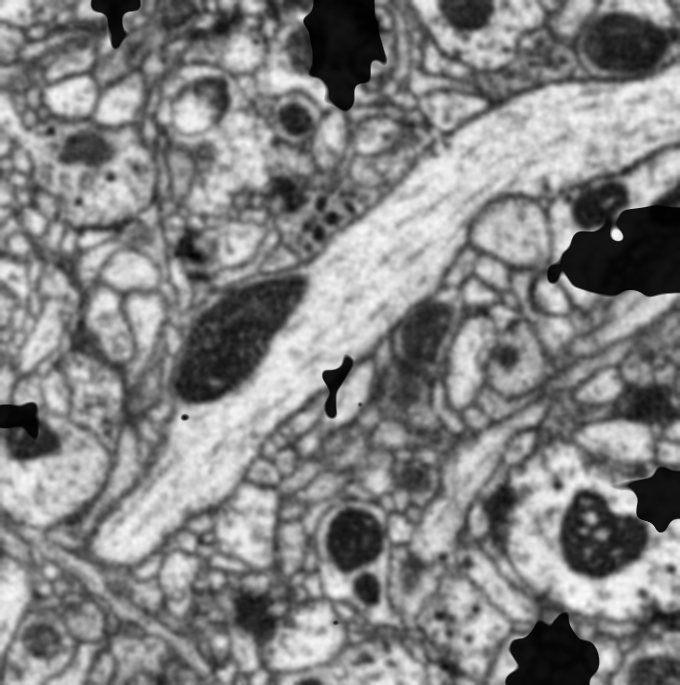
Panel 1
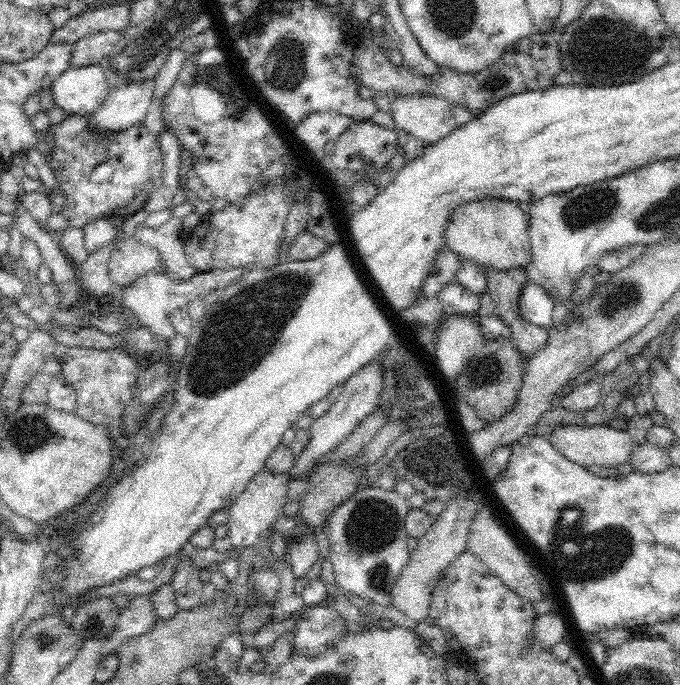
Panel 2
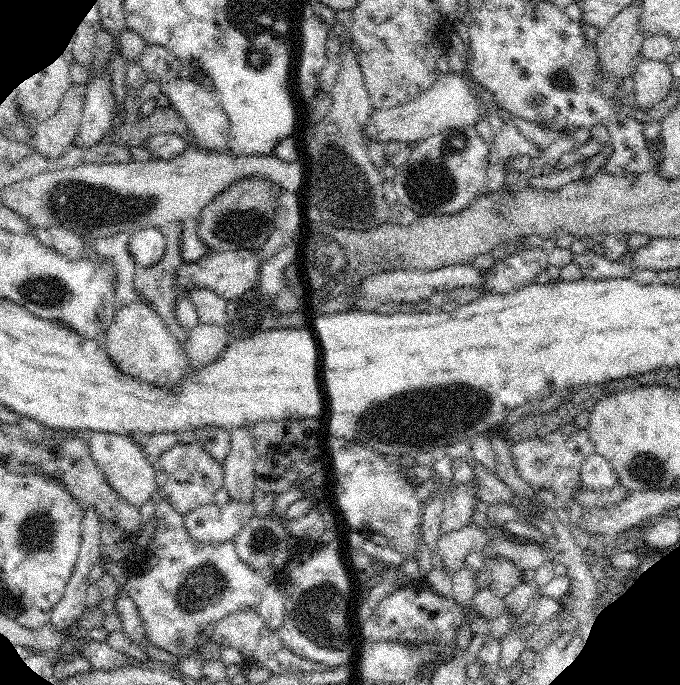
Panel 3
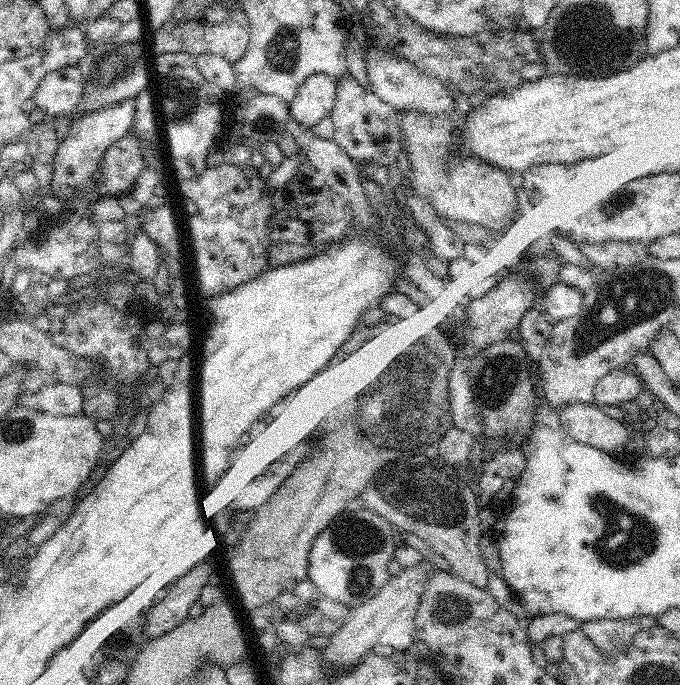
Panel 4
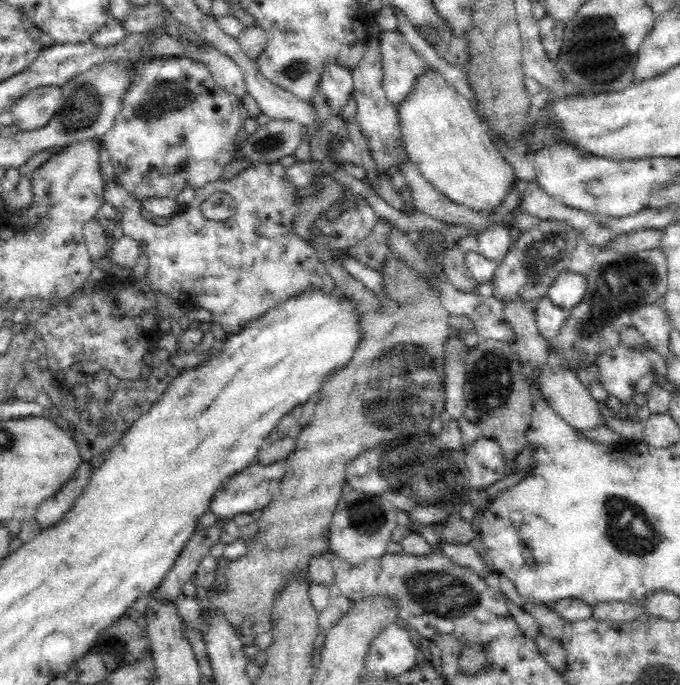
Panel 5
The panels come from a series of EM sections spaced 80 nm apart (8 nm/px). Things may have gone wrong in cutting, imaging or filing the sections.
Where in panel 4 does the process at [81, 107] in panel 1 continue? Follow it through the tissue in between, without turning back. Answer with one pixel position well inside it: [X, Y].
[59, 94]

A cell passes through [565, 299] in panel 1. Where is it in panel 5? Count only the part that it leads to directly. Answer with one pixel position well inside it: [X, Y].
[568, 290]

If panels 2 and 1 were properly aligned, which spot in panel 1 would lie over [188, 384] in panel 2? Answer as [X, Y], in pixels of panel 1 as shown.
[174, 393]

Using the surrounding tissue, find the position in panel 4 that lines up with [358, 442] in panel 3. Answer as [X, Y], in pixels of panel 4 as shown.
[216, 283]

